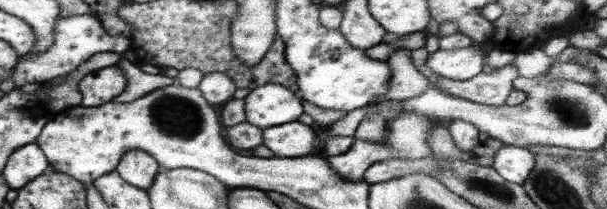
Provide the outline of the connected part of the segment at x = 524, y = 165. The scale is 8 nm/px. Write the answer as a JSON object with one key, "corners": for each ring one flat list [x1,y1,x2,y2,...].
{"corners":[[503,145,501,150,495,153,492,167,507,182,523,186,523,183,529,178,529,173,535,167,535,154,527,147]]}

